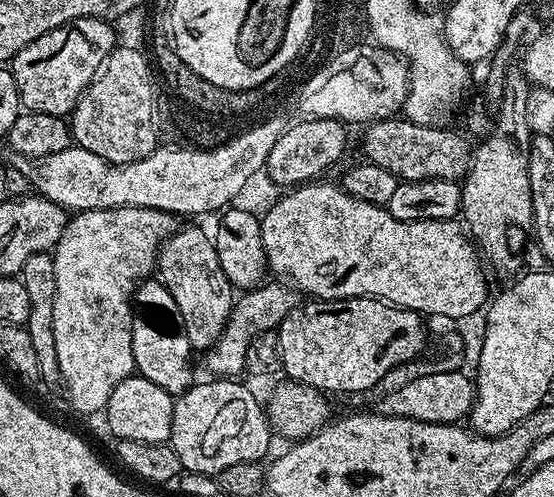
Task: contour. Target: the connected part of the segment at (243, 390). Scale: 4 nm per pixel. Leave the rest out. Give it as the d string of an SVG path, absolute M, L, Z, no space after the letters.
M211 380L215 382L196 381L184 394L175 398L173 408L173 432L169 445L177 452L177 460L181 460L184 471L189 474L206 474L217 476L232 464L259 462L267 454L271 446L273 431L271 421L267 419L267 411L262 401L255 399L255 394L239 380Z

